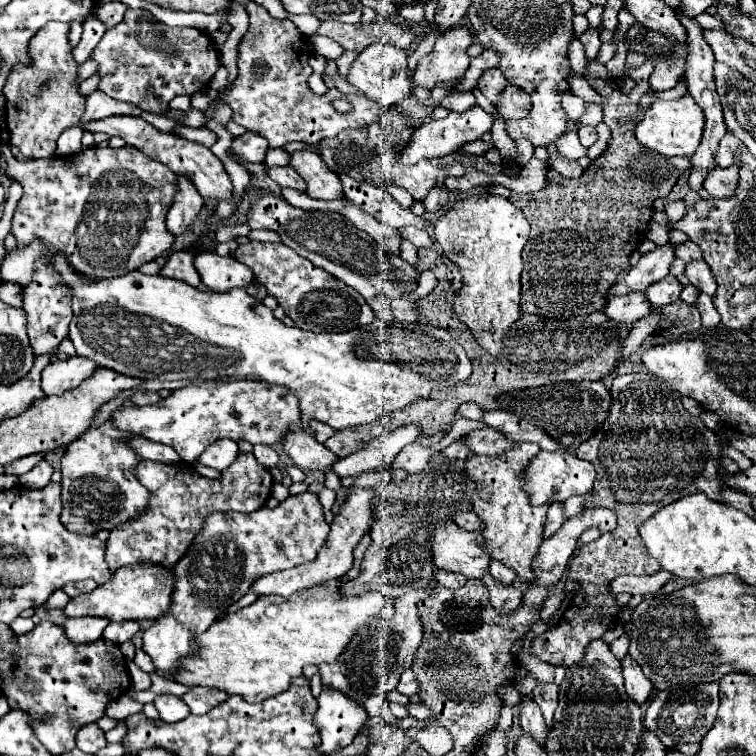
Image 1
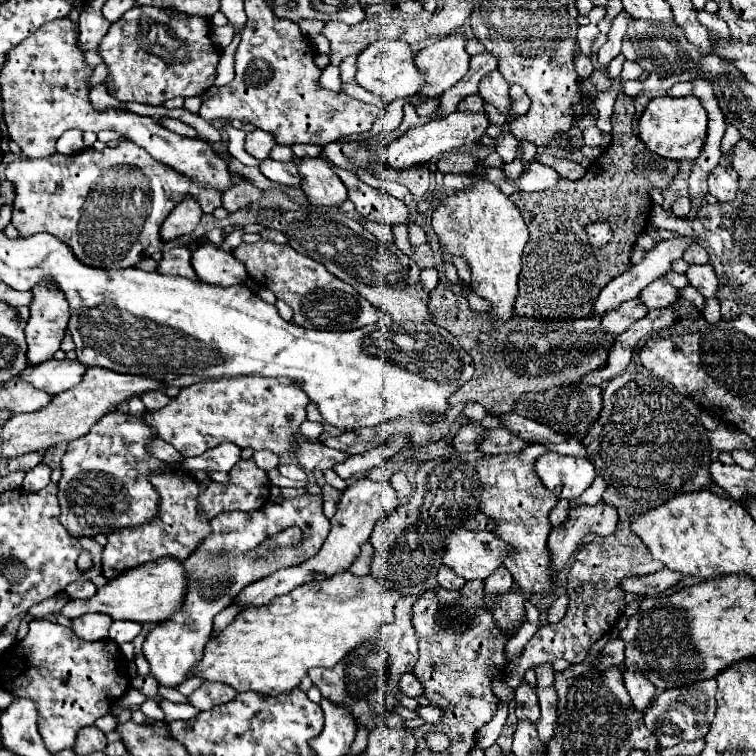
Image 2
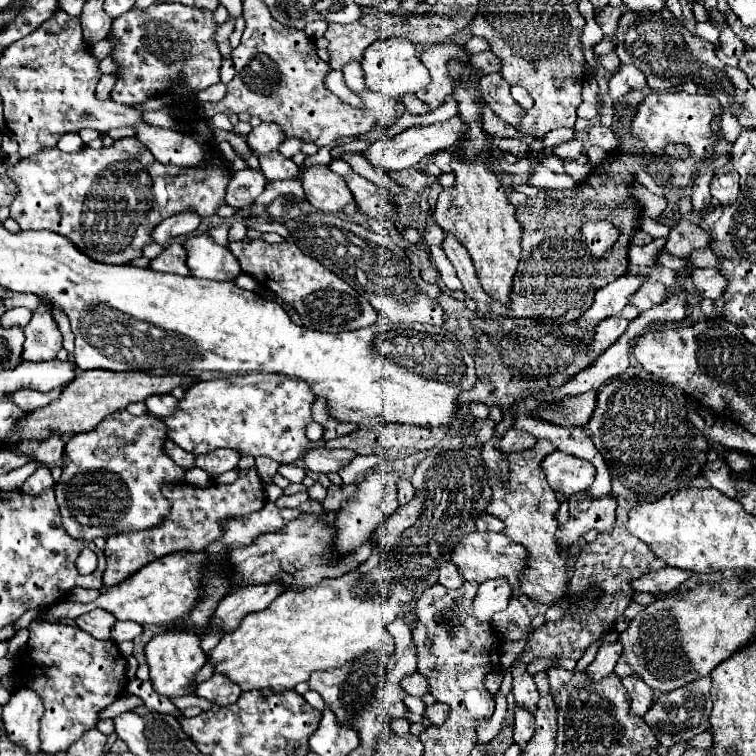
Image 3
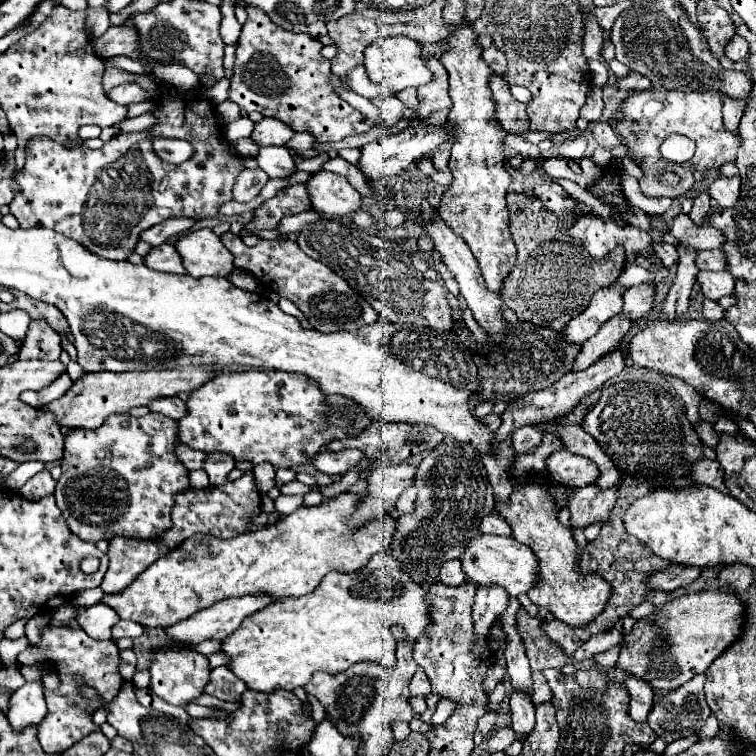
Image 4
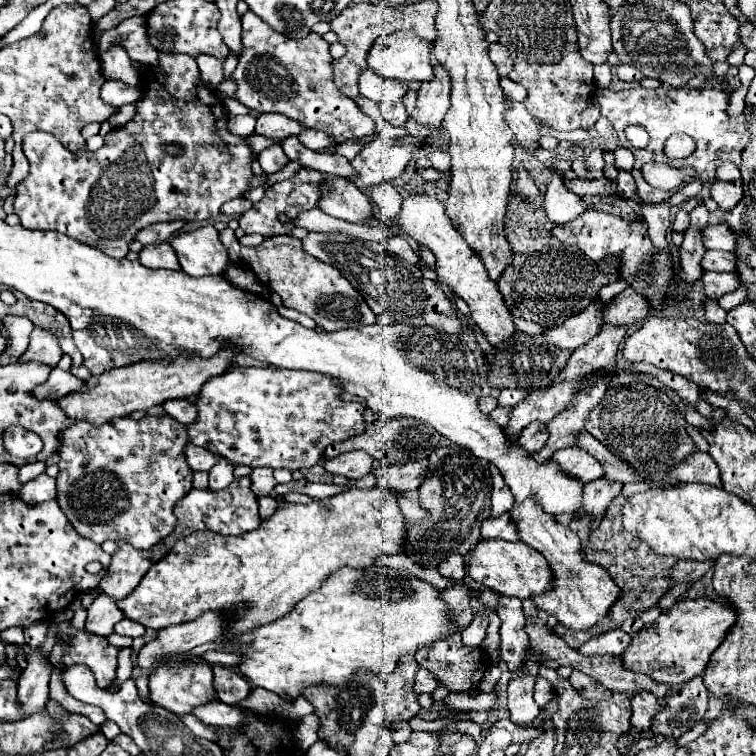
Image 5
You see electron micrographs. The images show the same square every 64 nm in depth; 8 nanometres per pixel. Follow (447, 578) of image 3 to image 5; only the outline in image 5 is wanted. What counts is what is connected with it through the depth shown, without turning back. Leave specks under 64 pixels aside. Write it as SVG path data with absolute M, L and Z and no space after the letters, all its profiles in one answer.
M448 554L448 556L438 564L438 572L440 572L444 578L462 582L464 576L466 576L464 556L460 556L460 554Z

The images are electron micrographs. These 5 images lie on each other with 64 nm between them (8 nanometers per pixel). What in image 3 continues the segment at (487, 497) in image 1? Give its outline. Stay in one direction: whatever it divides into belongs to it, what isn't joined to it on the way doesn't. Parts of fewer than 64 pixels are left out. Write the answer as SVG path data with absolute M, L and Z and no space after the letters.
M538 440L536 446L530 450L508 454L510 482L502 484L498 478L490 476L488 482L490 482L494 494L492 494L488 512L506 524L504 534L508 538L526 546L526 550L530 552L530 566L524 572L524 576L520 578L520 582L522 582L520 590L524 594L540 606L558 606L558 604L566 602L564 614L590 614L592 610L596 610L602 590L598 586L588 586L588 590L580 596L580 602L578 602L578 598L570 598L570 578L566 576L570 554L556 540L556 532L558 532L560 524L556 522L554 514L560 504L558 504L554 490L548 486L548 480L546 480L546 474L542 468L542 460L548 454L552 454L554 450L556 450L556 446L550 440Z

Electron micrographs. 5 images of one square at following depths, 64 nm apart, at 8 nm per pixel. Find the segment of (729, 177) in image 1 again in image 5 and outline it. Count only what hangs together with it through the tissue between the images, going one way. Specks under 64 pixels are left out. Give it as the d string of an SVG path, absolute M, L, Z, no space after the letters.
M716 180L712 184L712 198L714 202L722 208L722 210L732 210L744 196L744 190L742 190L742 180L736 180L736 182L722 182L722 180Z

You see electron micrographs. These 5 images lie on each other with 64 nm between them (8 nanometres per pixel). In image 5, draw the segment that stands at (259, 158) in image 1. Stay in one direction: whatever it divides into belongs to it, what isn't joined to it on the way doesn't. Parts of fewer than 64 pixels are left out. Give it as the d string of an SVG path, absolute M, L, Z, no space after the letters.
M260 114L258 122L256 122L256 134L268 136L276 142L280 142L292 134L300 134L302 130L306 130L306 126L302 126L300 122L296 122L284 114Z

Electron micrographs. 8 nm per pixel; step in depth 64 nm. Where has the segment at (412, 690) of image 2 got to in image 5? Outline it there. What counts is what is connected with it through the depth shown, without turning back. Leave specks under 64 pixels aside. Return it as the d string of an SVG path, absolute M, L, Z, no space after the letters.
M418 668L416 672L416 682L414 682L414 690L418 694L424 694L424 692L434 692L438 688L438 682L436 682L436 676L430 674L428 668Z

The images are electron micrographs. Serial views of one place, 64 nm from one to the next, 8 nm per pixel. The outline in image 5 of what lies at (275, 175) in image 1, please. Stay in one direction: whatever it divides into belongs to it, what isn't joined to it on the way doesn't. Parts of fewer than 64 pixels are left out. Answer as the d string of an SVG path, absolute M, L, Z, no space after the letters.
M274 144L274 146L270 146L258 154L258 162L266 174L272 174L272 172L278 172L282 166L288 164L288 156L284 154L280 144Z

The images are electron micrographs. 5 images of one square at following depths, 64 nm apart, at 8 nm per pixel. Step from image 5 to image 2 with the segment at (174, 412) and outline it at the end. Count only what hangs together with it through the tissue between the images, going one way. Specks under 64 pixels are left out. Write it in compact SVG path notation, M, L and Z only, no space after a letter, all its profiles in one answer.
M150 392L150 394L142 394L142 402L144 402L144 406L146 406L150 412L156 412L156 410L168 406L170 400L172 400L172 398L170 398L166 392Z

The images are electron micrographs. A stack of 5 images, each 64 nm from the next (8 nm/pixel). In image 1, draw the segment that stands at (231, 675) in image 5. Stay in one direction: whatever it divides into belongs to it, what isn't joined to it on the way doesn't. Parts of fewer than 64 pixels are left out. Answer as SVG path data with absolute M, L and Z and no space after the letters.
M194 686L190 692L186 692L182 696L182 700L188 704L190 712L198 714L198 716L210 712L220 702L226 702L226 698L228 698L228 694L224 690L206 688L206 686Z

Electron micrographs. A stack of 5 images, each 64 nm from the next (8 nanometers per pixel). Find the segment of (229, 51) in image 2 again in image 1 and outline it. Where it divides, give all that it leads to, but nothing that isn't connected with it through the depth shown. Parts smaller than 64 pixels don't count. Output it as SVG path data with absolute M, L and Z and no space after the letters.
M220 64L220 66L218 66L218 72L214 74L214 78L212 78L212 82L210 82L210 88L220 90L220 88L224 88L226 84L228 84L228 68L226 68L224 64Z

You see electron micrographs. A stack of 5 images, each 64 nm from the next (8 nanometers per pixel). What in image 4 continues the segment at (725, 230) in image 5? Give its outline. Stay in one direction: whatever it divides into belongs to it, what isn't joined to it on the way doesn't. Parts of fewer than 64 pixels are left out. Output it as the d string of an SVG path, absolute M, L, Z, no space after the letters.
M678 214L670 226L670 232L686 246L698 248L698 250L712 250L724 246L724 234L710 226L694 226L694 222L686 214Z

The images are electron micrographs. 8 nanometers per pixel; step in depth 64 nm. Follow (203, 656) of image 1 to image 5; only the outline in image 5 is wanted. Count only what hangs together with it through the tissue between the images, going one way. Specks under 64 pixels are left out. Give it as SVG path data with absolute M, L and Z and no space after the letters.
M372 566L364 570L342 568L332 574L320 590L298 602L292 614L260 626L252 634L244 634L240 644L250 644L250 648L242 650L244 662L240 664L240 670L254 686L272 690L288 700L296 700L308 686L340 686L362 668L382 676L392 674L402 656L414 656L422 646L432 646L436 640L454 632L456 626L452 622L450 606L444 602L440 590L430 582L416 576L394 576L394 570L386 566Z

